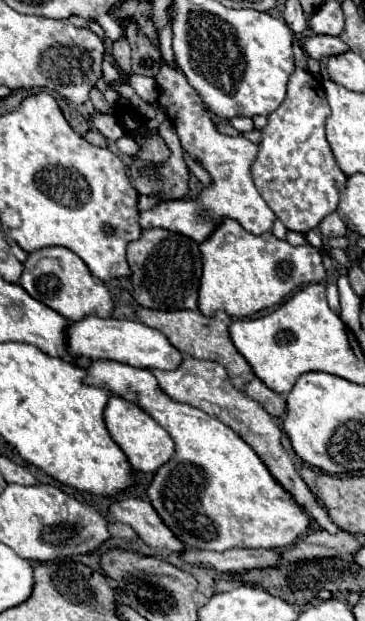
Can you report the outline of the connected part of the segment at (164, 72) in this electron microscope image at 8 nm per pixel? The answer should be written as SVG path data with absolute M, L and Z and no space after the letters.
M166 61L160 63L160 71L154 75L158 83L158 105L166 109L168 119L174 123L176 133L180 137L182 149L192 157L198 159L200 165L210 173L212 185L206 185L196 199L174 199L174 201L160 201L150 211L140 213L142 227L162 227L174 233L182 233L196 243L206 241L224 221L234 219L238 221L248 233L262 235L272 231L272 223L276 221L272 209L266 205L262 195L252 183L250 167L258 153L258 147L250 143L246 137L230 137L216 129L214 121L208 115L198 91L188 83L186 75Z

